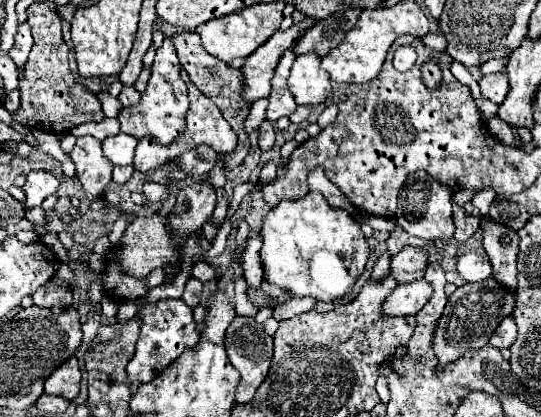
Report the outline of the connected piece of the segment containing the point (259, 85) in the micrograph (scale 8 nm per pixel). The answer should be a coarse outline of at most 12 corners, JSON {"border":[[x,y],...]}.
{"border":[[305,18],[277,30],[245,58],[241,98],[253,104],[269,96],[269,80],[281,52],[315,22]]}

